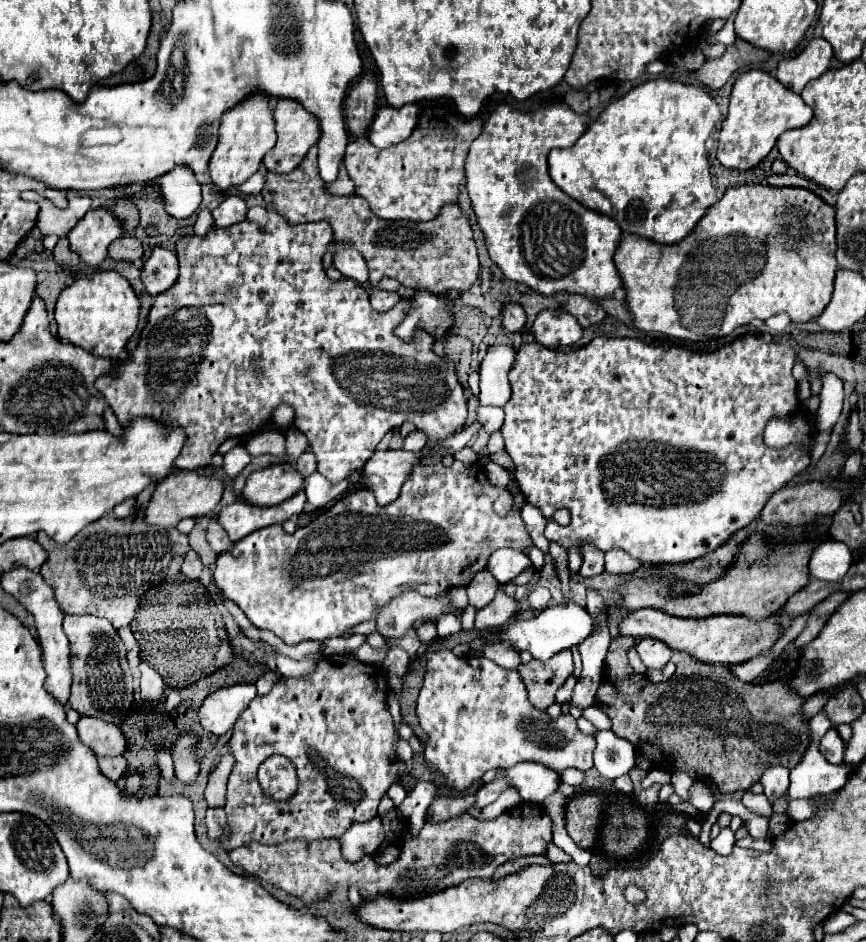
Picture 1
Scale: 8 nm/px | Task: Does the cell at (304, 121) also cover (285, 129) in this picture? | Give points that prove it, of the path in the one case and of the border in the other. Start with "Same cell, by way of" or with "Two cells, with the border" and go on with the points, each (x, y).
Same cell, by way of (294, 127)

